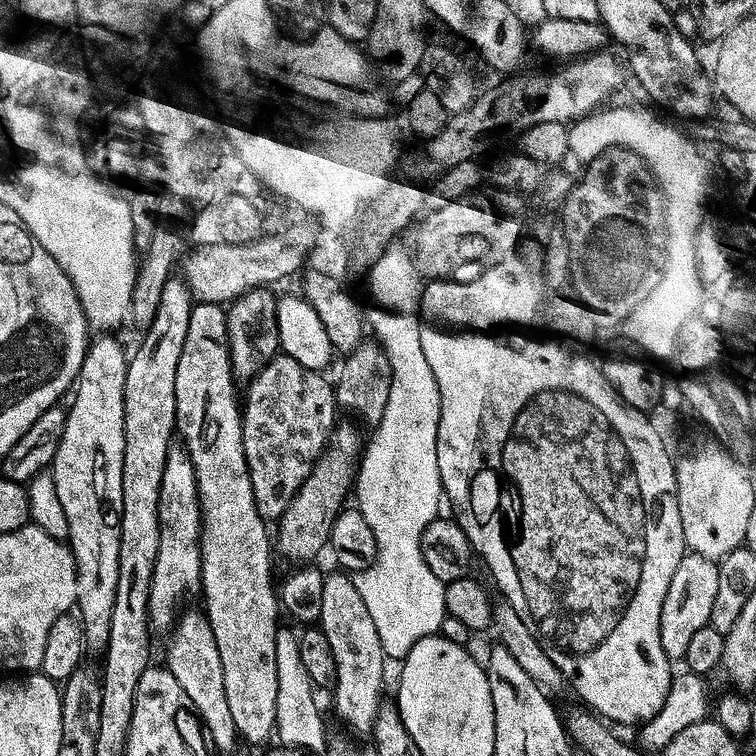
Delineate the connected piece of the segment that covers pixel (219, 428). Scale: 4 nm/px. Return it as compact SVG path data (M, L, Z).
M197 303L193 312L190 314L190 330L186 337L186 346L182 352L182 360L178 364L177 374L177 420L176 427L178 429L179 439L182 438L183 447L188 450L188 457L192 460L192 465L196 471L196 477L198 478L198 490L200 491L200 509L204 515L204 532L200 535L200 557L202 558L202 593L204 592L204 605L202 605L203 611L206 613L210 626L214 630L214 638L218 642L218 654L222 654L222 670L226 674L226 699L230 701L230 714L234 718L234 726L236 727L239 739L244 740L248 744L264 744L268 739L273 739L276 732L276 719L278 718L278 634L282 630L282 624L280 624L280 616L282 617L282 601L278 595L277 585L272 585L272 548L274 552L274 540L268 537L269 525L262 518L262 514L258 514L258 506L256 505L256 499L254 498L254 482L250 482L250 466L246 462L246 450L244 449L244 417L242 415L242 400L236 397L236 387L238 387L238 381L235 374L232 373L232 355L230 354L230 346L228 345L228 313L221 305L218 304L203 304Z

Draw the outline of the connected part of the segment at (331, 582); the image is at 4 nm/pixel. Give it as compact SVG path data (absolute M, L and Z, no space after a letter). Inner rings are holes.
M340 574L344 576L329 575L324 581L324 589L322 590L322 614L320 615L319 627L323 629L326 638L329 639L330 648L333 651L333 657L336 660L336 678L334 681L334 689L336 688L336 712L340 715L340 720L344 724L349 724L356 732L371 733L375 726L376 718L382 707L382 699L380 694L384 690L384 664L386 665L386 657L382 650L382 638L378 638L378 629L374 626L374 618L370 618L370 610L366 610L366 602L362 602L362 594L358 594L355 579L348 574Z

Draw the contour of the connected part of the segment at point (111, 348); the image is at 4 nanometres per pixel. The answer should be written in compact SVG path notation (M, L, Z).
M104 334L91 341L84 365L80 371L72 408L67 409L66 434L62 434L62 446L58 446L56 460L50 475L58 490L59 501L66 510L69 522L67 543L72 549L78 570L78 598L76 608L84 625L87 647L100 654L107 653L110 642L110 622L114 622L114 602L118 596L120 559L123 534L123 460L126 454L126 386L129 353L115 340L116 336Z

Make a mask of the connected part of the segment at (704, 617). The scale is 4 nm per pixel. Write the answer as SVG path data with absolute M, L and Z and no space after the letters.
M687 553L682 565L674 574L670 591L666 594L666 603L662 610L662 644L667 656L674 662L685 659L688 646L698 630L711 625L714 614L714 602L718 598L719 563L696 553Z

